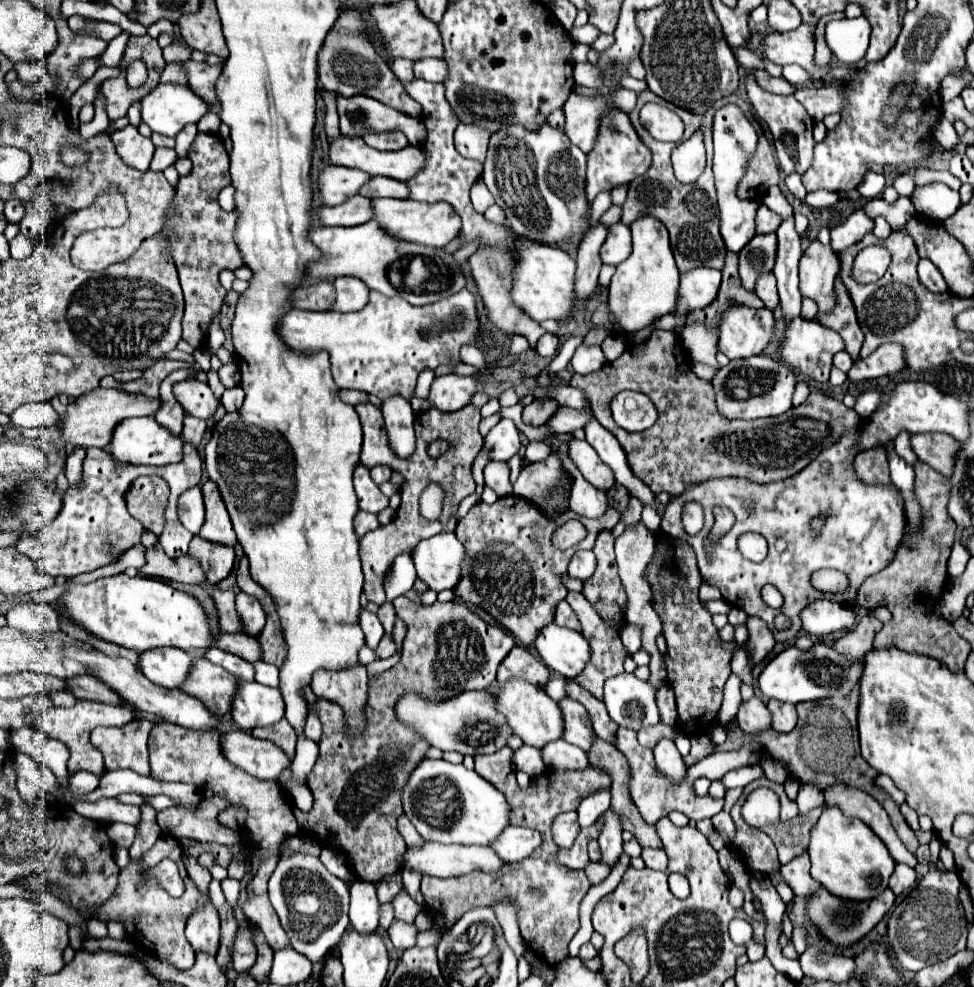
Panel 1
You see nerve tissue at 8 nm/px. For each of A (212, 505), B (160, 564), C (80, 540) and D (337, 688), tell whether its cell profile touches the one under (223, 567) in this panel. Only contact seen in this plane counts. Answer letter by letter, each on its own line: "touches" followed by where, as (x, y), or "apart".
A: touches (214, 542)
B: touches (199, 563)
C: touches (189, 543)
D: apart

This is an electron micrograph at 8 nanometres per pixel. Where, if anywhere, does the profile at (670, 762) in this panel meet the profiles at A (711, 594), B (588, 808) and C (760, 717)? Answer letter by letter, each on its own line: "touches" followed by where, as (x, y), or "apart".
A: apart
B: apart
C: apart

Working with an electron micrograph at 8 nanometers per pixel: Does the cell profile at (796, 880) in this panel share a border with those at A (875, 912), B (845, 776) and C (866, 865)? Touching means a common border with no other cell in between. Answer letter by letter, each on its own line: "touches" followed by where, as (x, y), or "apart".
A: touches (814, 892)
B: apart
C: touches (809, 869)

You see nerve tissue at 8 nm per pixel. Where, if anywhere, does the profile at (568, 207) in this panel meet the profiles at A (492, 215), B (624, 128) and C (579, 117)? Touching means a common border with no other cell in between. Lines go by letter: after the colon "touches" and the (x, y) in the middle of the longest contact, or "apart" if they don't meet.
A: touches (502, 210)
B: touches (584, 181)
C: touches (572, 142)

